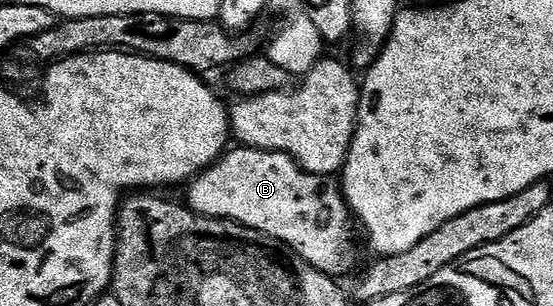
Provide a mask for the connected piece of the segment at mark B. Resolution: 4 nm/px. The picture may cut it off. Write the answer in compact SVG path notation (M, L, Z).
M233 146L191 180L186 190L187 206L199 215L232 219L269 235L330 276L341 277L356 263L357 228L344 200L343 186L331 175L305 171L288 155Z

